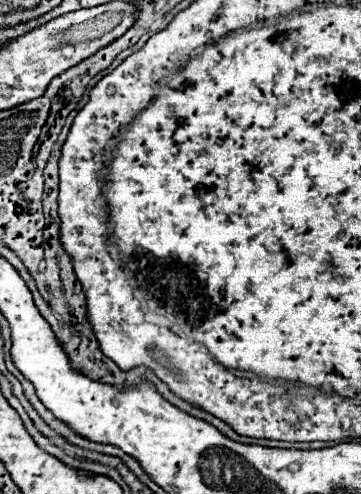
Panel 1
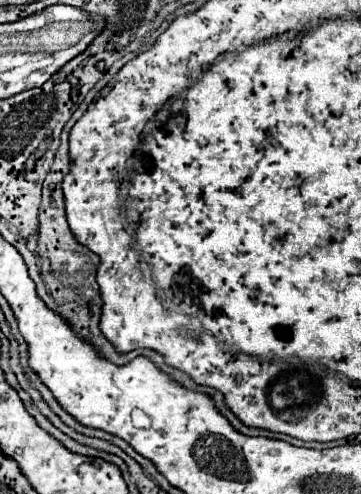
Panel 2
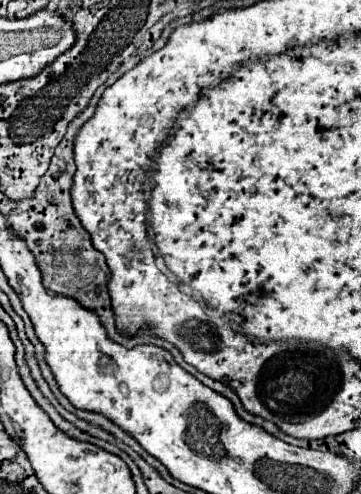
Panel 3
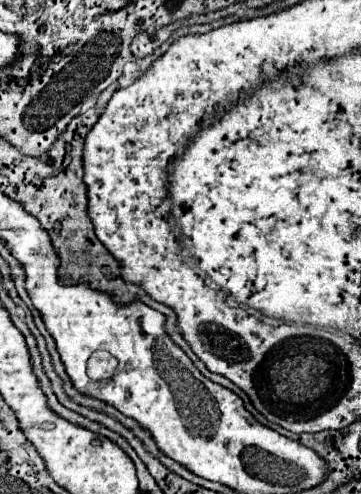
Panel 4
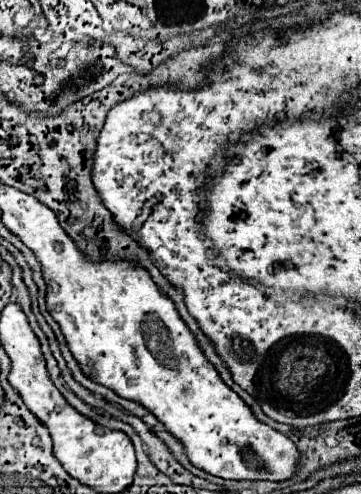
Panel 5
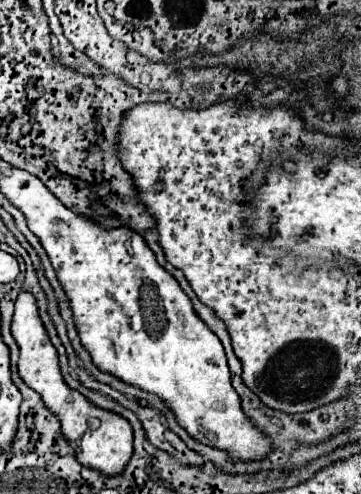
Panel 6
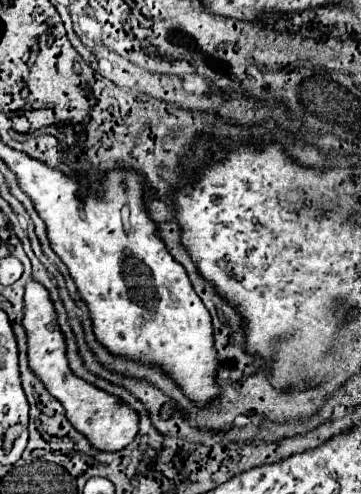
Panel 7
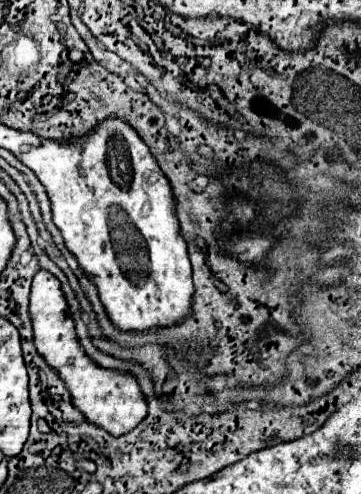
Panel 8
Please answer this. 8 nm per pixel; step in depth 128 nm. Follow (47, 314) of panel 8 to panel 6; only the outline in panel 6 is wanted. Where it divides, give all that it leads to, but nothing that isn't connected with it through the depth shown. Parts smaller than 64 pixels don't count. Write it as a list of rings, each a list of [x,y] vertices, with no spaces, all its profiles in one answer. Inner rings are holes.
[[[30,292],[18,294],[16,304],[14,304],[10,332],[20,348],[20,358],[18,358],[20,378],[24,380],[26,386],[30,386],[34,392],[42,396],[44,406],[52,410],[54,416],[60,420],[62,436],[70,442],[72,450],[76,452],[76,460],[80,460],[80,464],[84,464],[86,468],[96,468],[104,476],[118,476],[120,472],[124,472],[134,452],[132,450],[132,426],[122,416],[92,406],[80,392],[70,390],[66,386],[58,368],[56,348],[46,336],[46,330],[38,316],[36,300]]]

